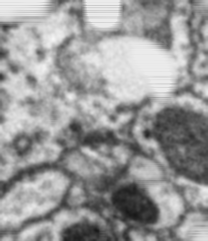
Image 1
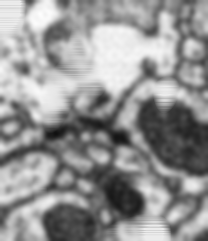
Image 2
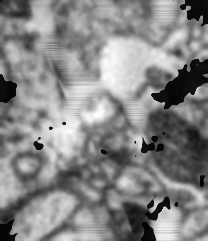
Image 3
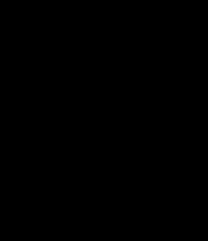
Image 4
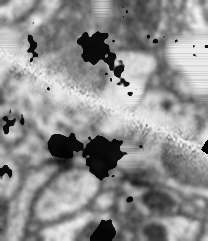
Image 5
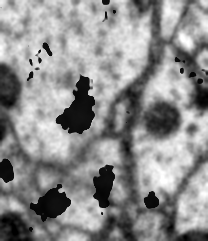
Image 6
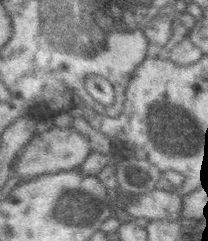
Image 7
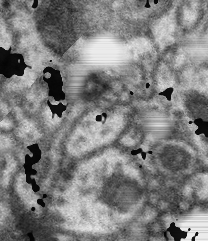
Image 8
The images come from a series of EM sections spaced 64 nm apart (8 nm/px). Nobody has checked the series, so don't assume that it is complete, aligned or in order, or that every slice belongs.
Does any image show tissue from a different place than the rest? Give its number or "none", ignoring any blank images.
6

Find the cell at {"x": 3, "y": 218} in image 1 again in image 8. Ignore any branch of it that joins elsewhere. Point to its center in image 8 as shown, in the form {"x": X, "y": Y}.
{"x": 99, "y": 129}

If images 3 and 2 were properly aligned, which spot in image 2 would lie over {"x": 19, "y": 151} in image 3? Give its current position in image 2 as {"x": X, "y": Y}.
{"x": 0, "y": 114}

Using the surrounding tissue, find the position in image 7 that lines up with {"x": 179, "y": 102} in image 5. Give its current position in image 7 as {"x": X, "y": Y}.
{"x": 176, "y": 73}

